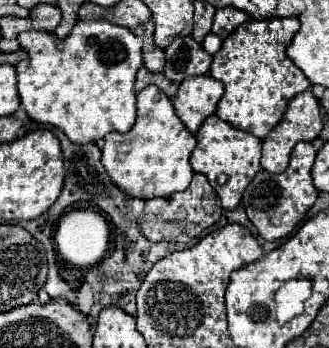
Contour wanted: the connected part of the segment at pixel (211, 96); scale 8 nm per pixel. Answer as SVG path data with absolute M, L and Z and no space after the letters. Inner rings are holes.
M201 75L189 77L179 85L173 105L185 127L191 133L195 133L199 125L217 111L217 103L221 97L223 97L221 81L215 81L211 75Z

